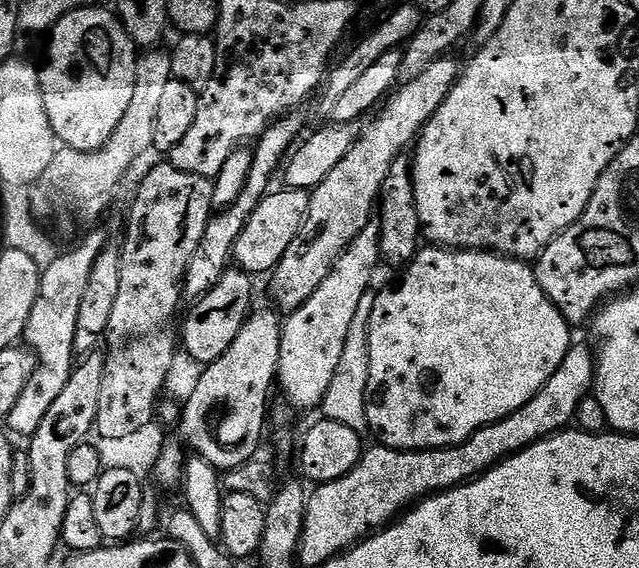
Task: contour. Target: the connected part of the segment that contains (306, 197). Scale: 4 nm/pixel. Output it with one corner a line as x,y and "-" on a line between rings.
272,190
259,202
253,217
245,225
245,229
241,229
241,237
237,237
233,256
234,266
238,270
246,271
252,277
263,274
266,276
268,273
274,272
281,257
285,257
285,249
289,249
289,245
293,245
293,237
297,237
311,208
311,197
308,192
282,190

